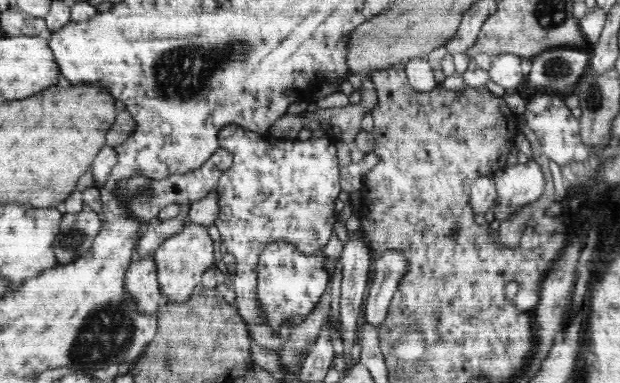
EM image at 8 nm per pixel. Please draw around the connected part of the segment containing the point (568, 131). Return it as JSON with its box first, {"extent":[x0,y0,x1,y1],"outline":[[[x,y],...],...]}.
{"extent":[524,92,582,165],"outline":[[[534,92],[530,94],[525,106],[524,114],[527,124],[535,132],[540,141],[542,152],[546,156],[558,163],[566,165],[574,160],[576,154],[576,146],[582,144],[580,136],[580,122],[578,118],[572,115],[564,94],[559,92]]]}

